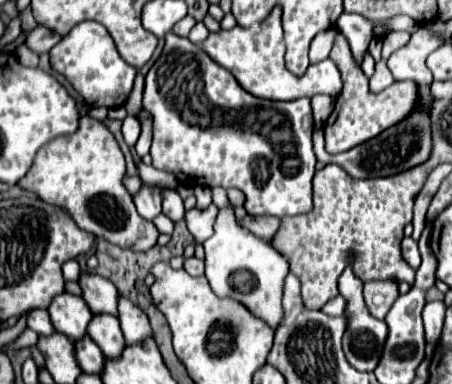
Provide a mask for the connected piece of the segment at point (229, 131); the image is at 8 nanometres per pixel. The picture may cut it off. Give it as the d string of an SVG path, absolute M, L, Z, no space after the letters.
M174 32L164 36L164 50L146 74L144 110L152 116L152 166L176 176L184 186L222 186L238 188L246 196L250 216L296 216L312 208L312 176L316 156L312 152L312 112L310 100L290 102L262 100L248 94L236 78L218 66L198 44L180 38Z

